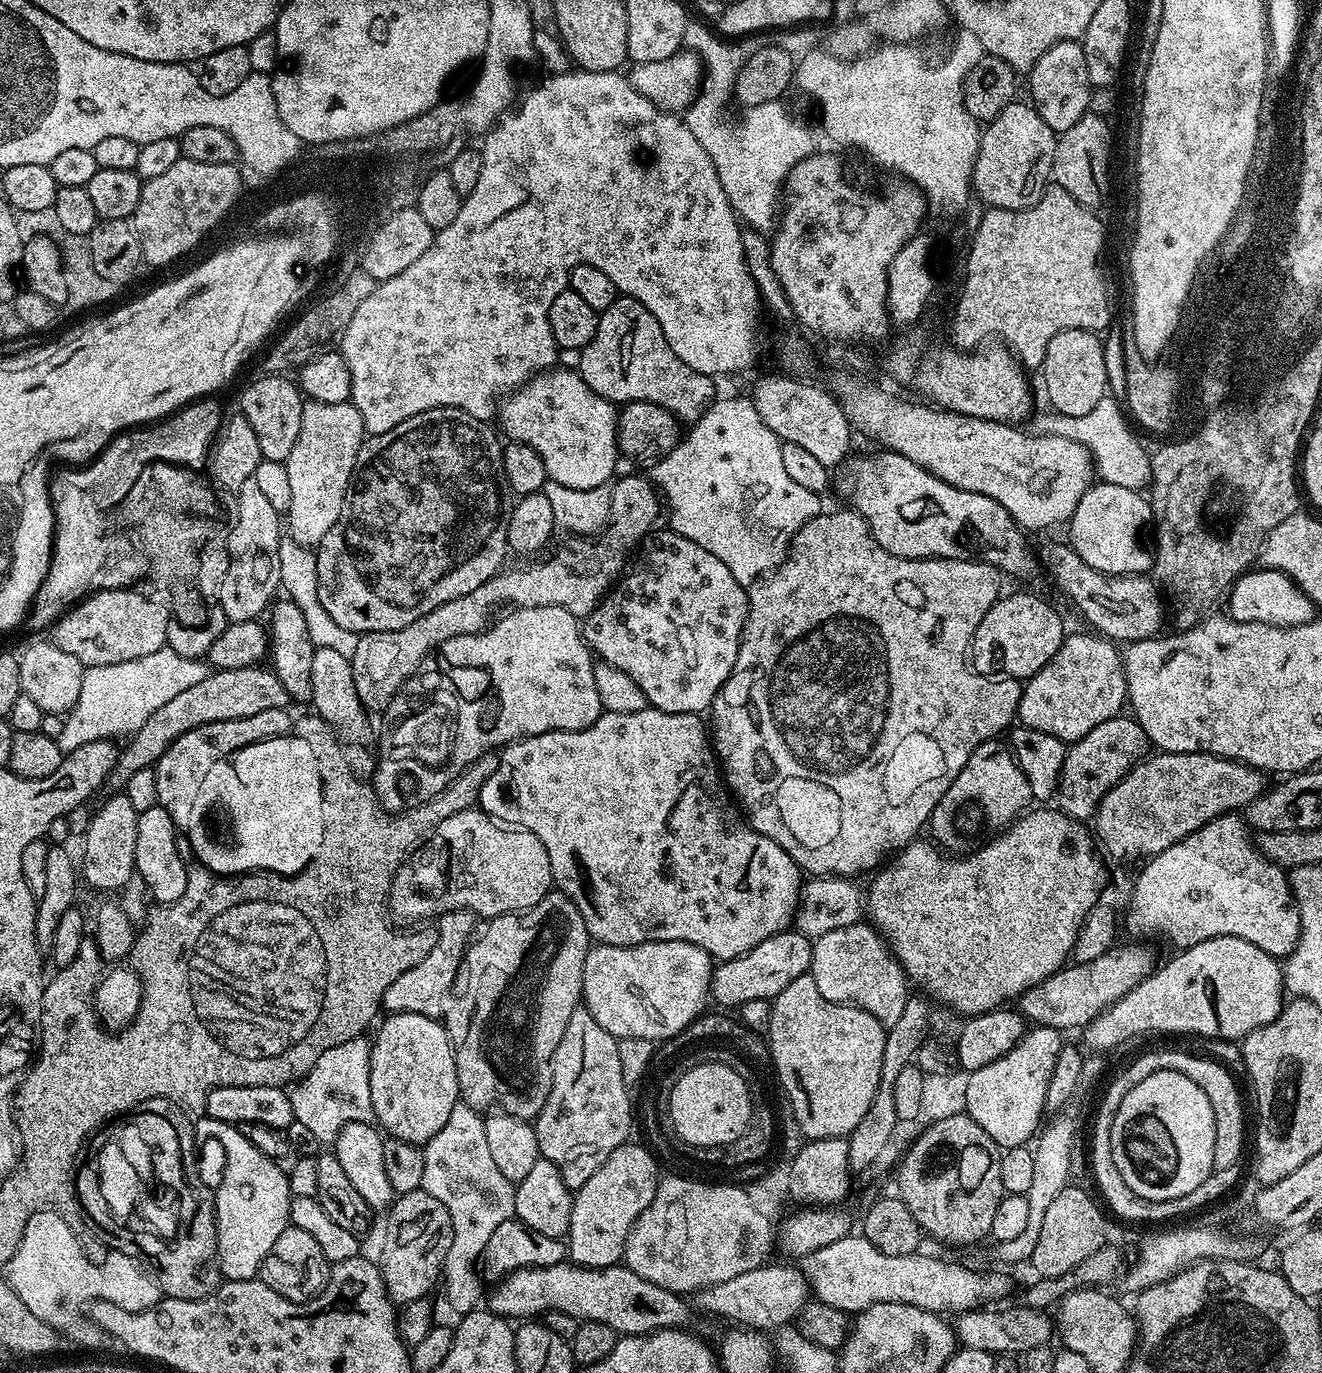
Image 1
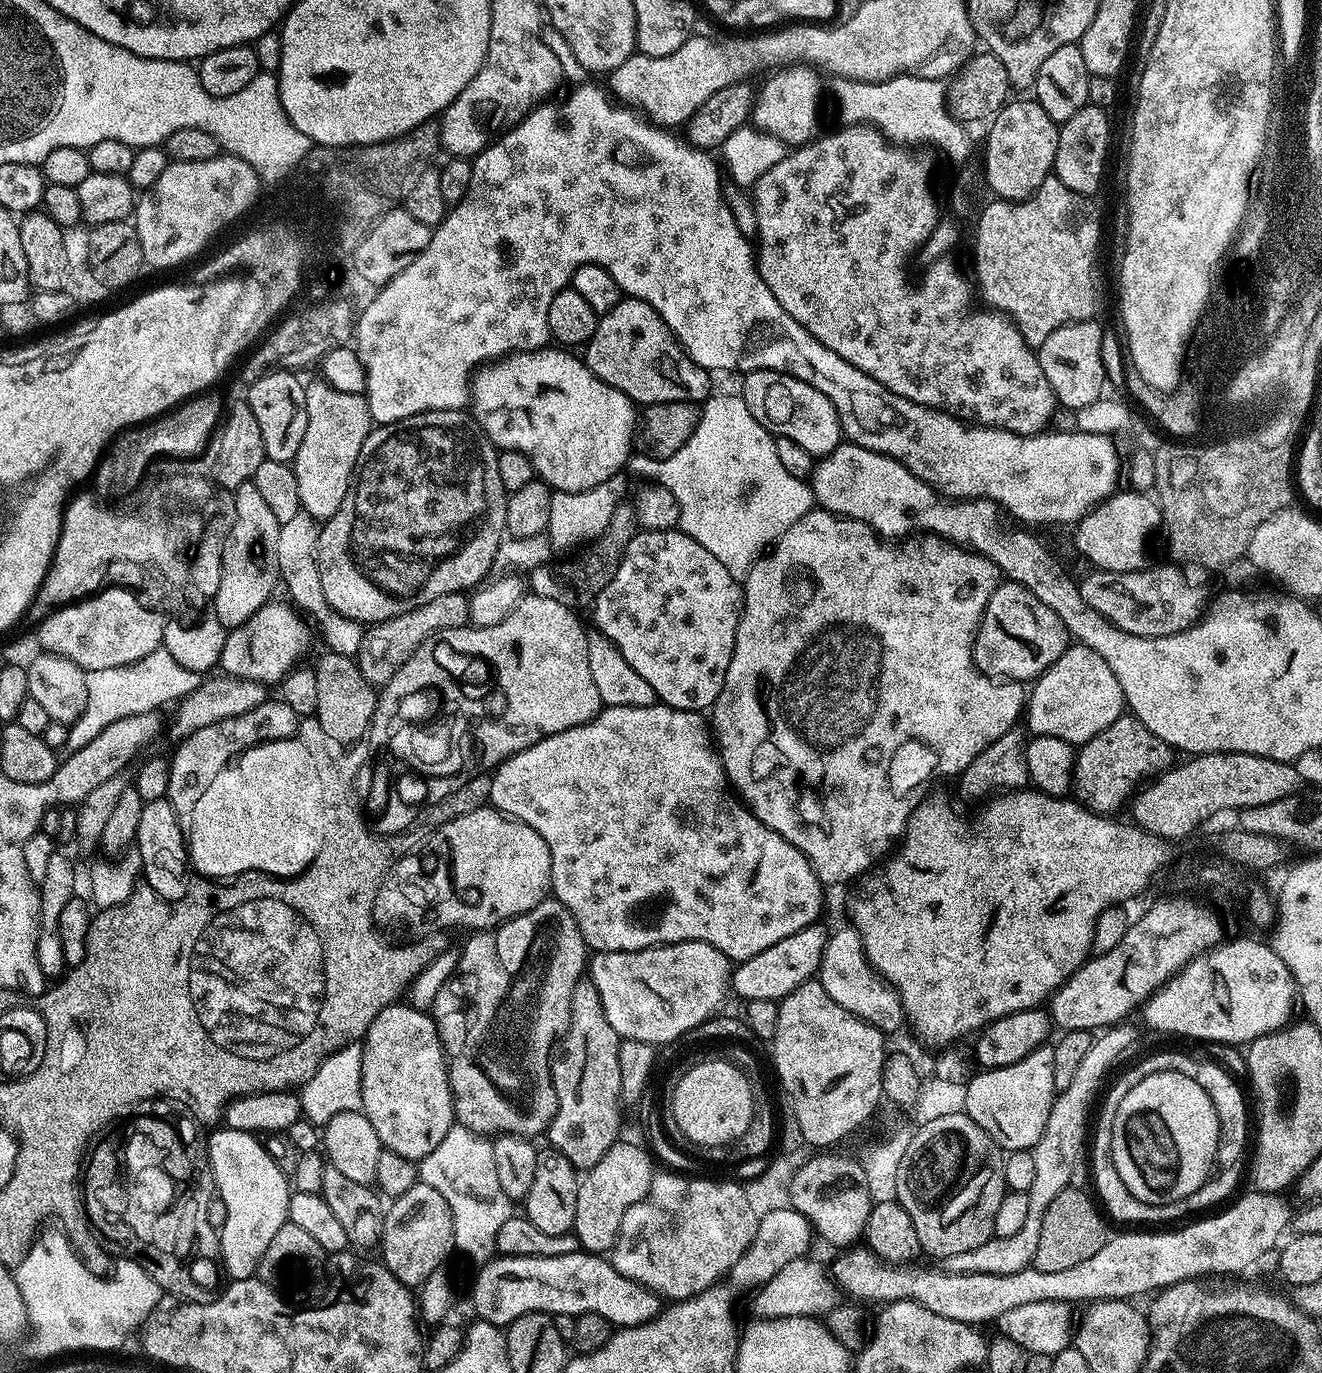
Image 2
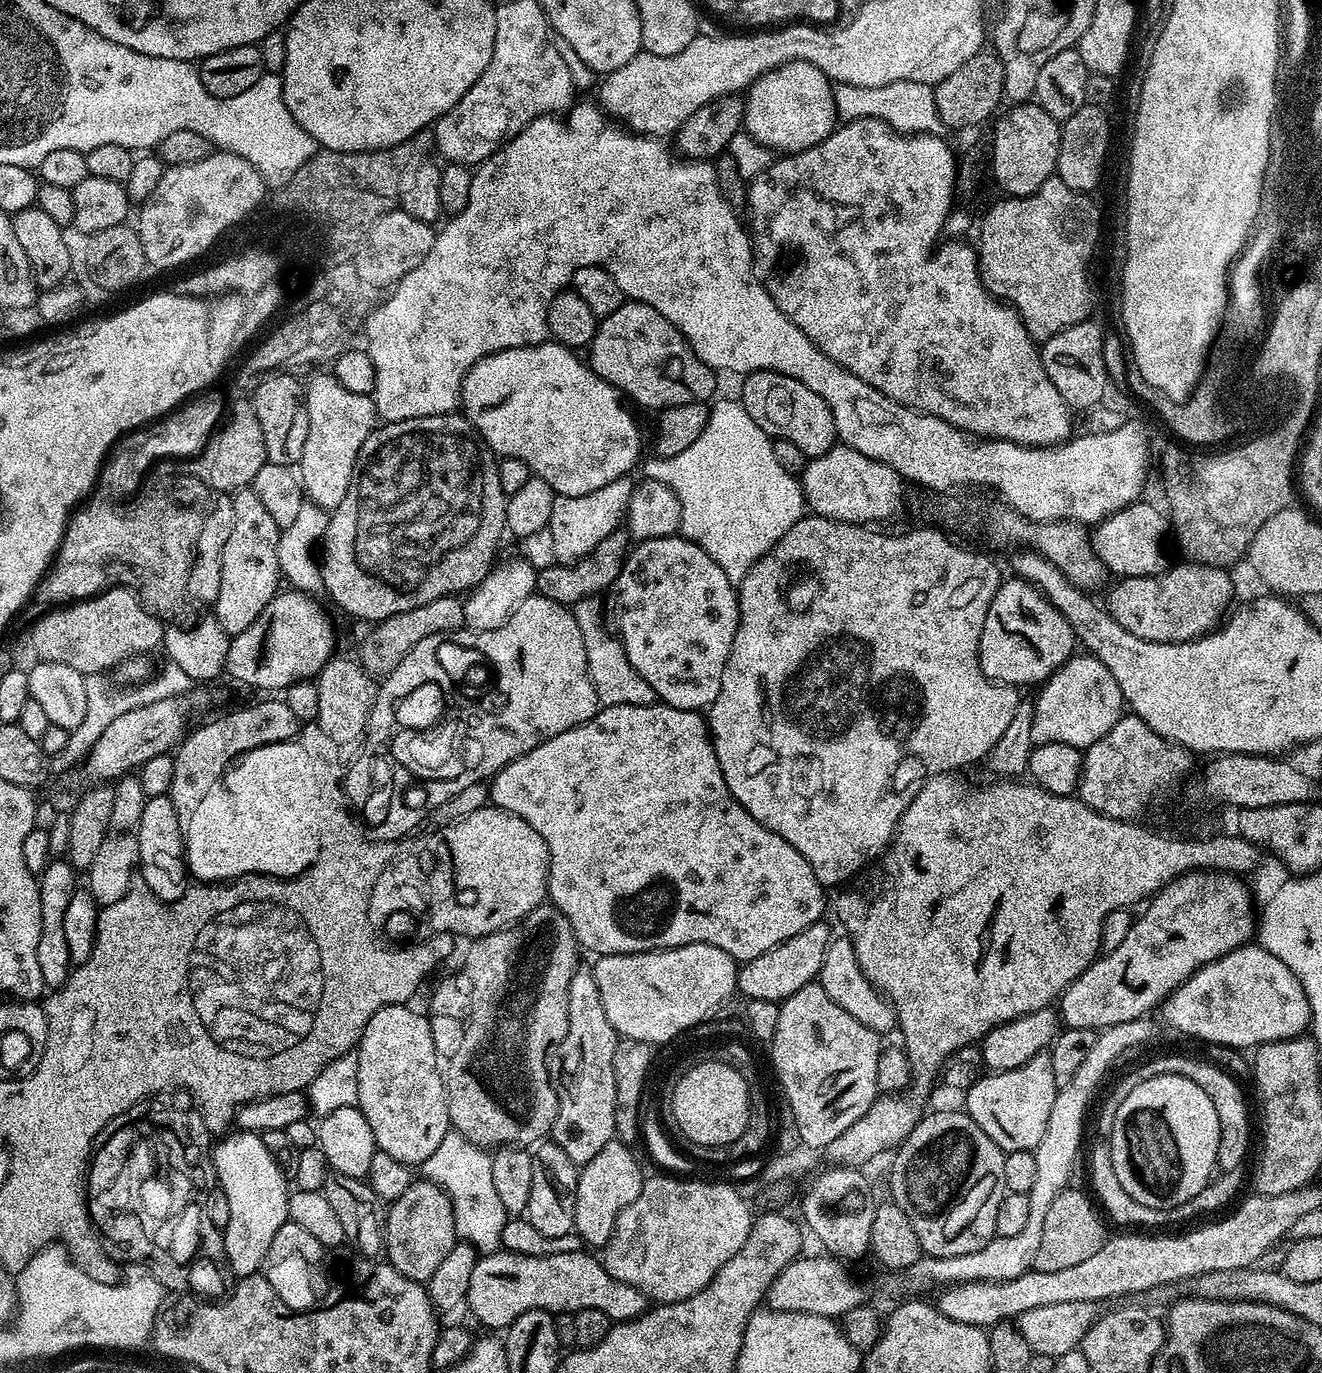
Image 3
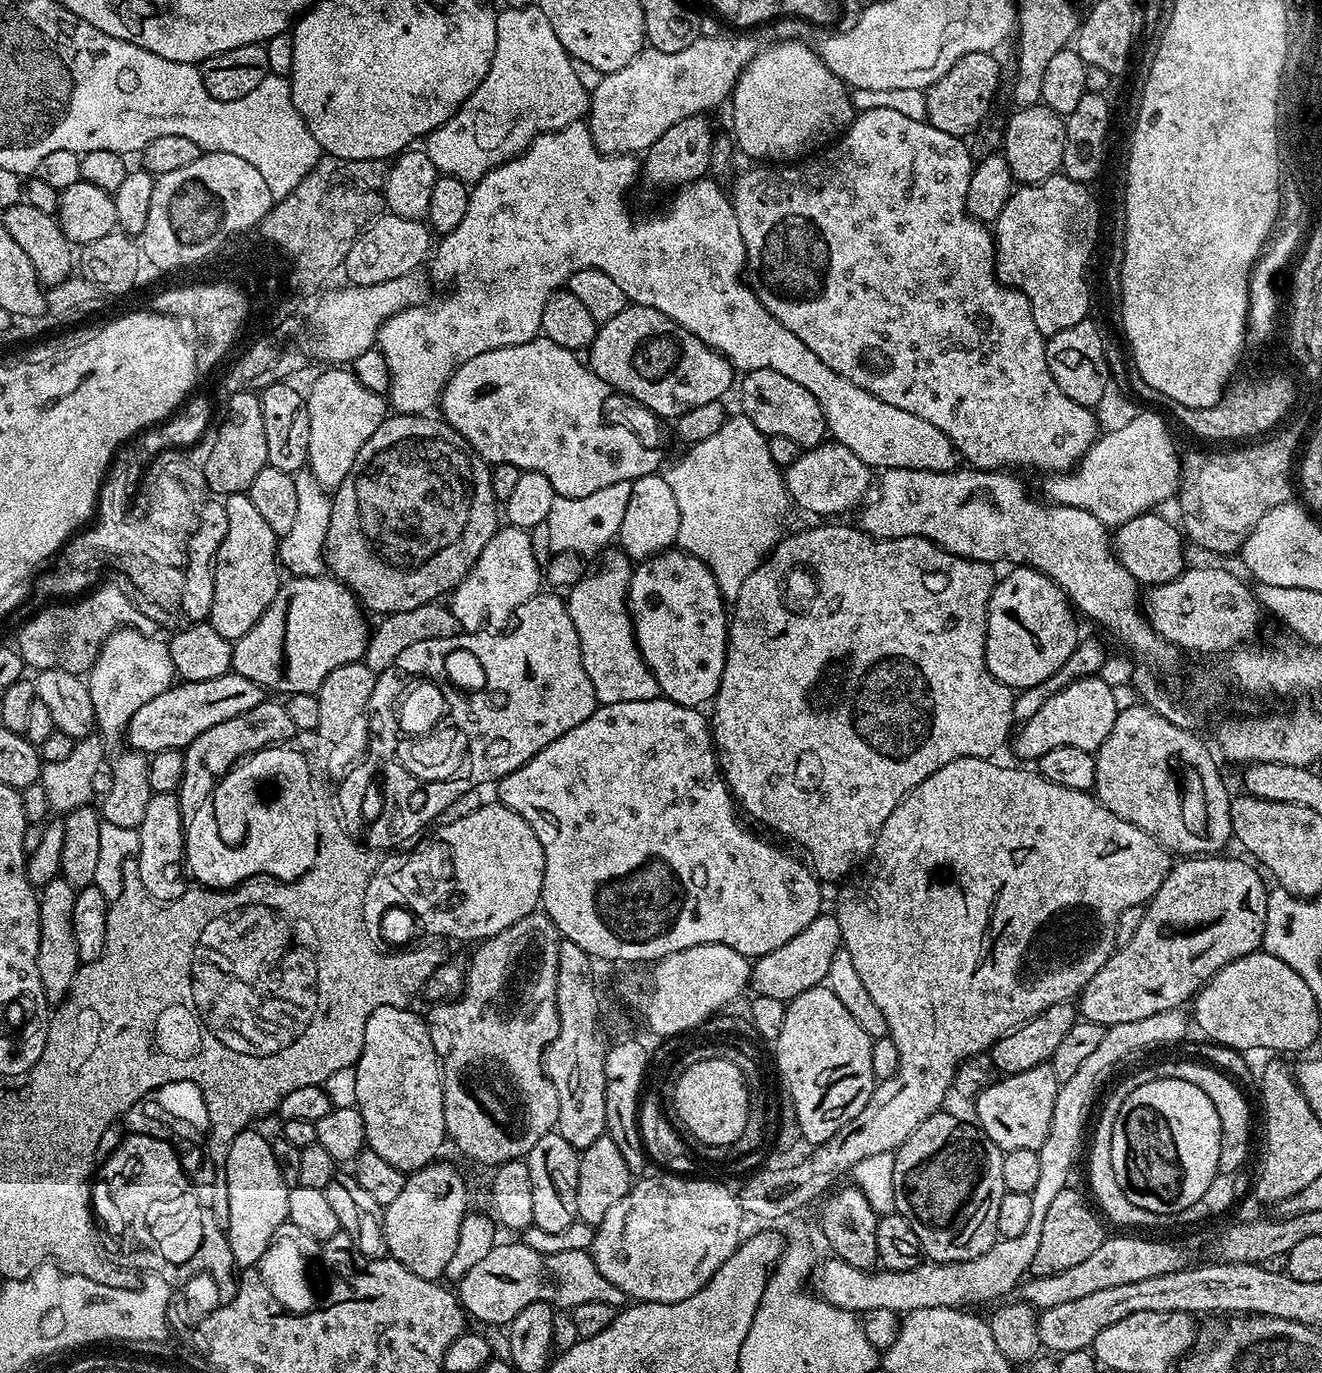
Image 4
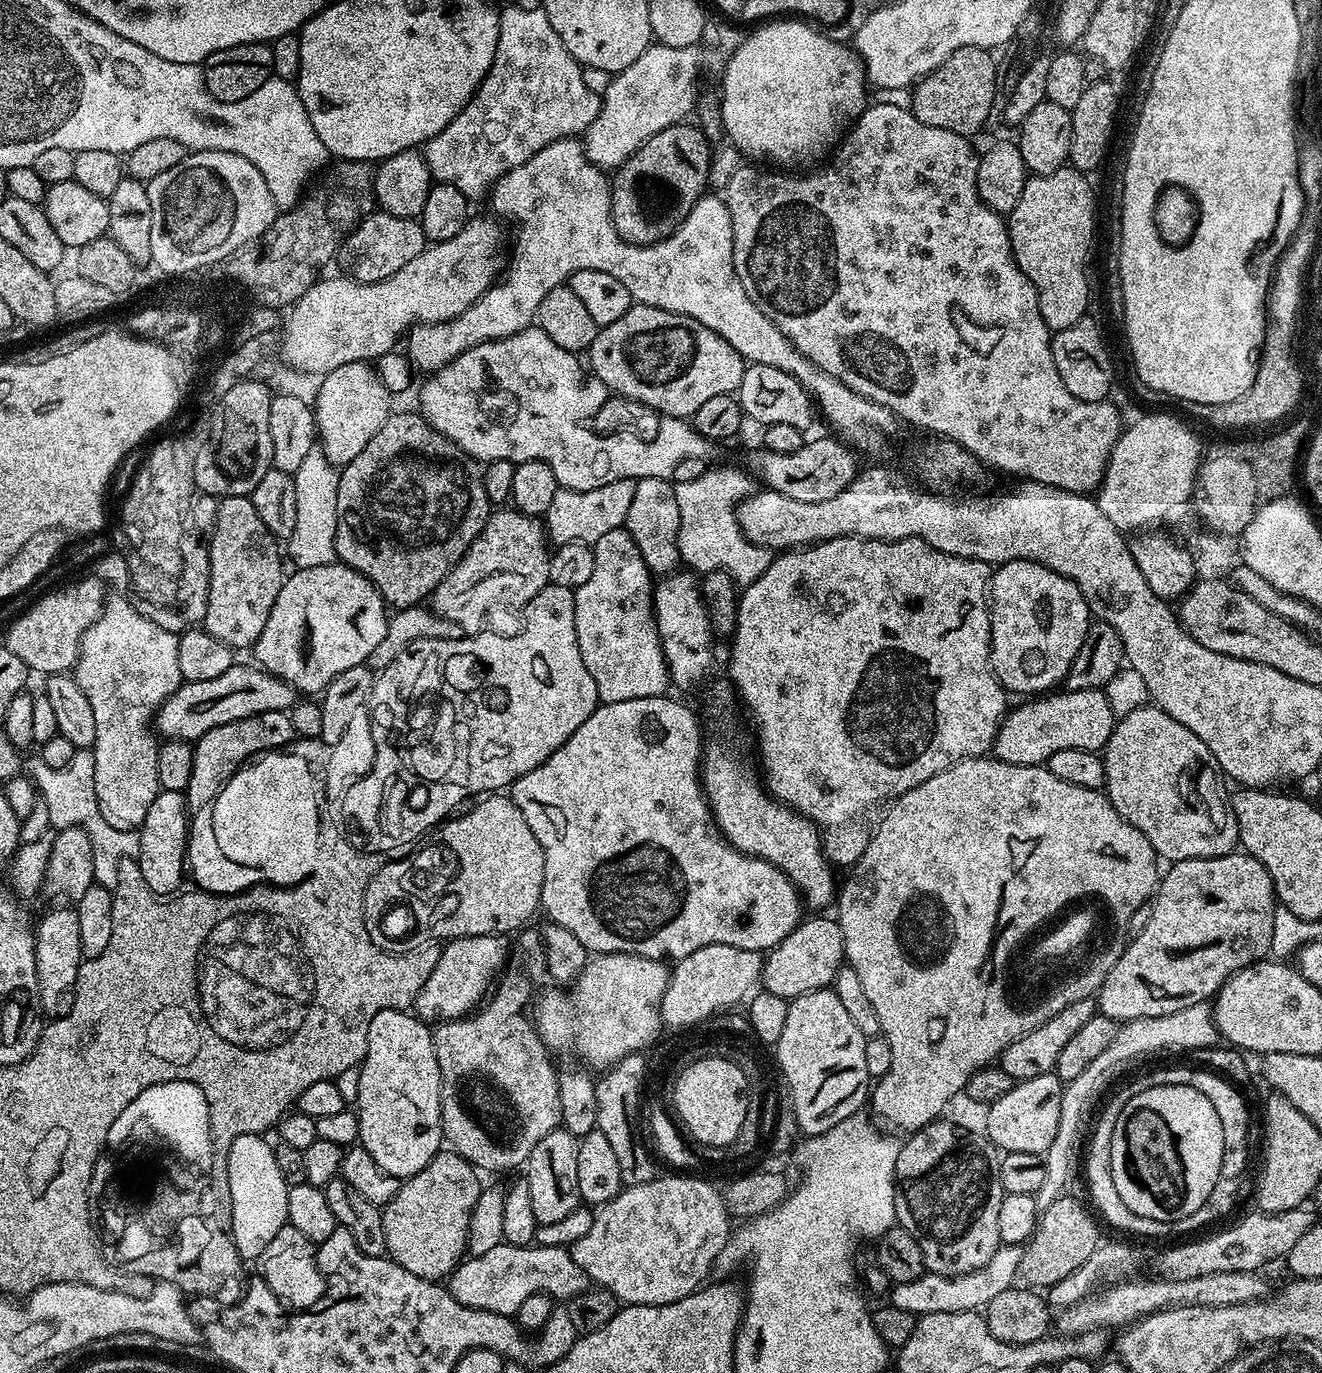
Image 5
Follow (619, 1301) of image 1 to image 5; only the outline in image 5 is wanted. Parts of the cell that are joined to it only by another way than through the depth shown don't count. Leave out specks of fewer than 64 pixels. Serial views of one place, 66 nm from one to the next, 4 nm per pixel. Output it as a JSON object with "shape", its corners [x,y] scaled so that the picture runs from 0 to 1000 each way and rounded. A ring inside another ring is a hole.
{"shape":[[[380,905],[374,910],[364,915],[354,915],[345,921],[337,930],[340,942],[349,951],[359,954],[371,954],[374,957],[390,959],[392,951],[407,941],[417,944],[418,948],[429,948],[433,944],[444,941],[445,929],[434,919],[430,909],[400,908]]]}

